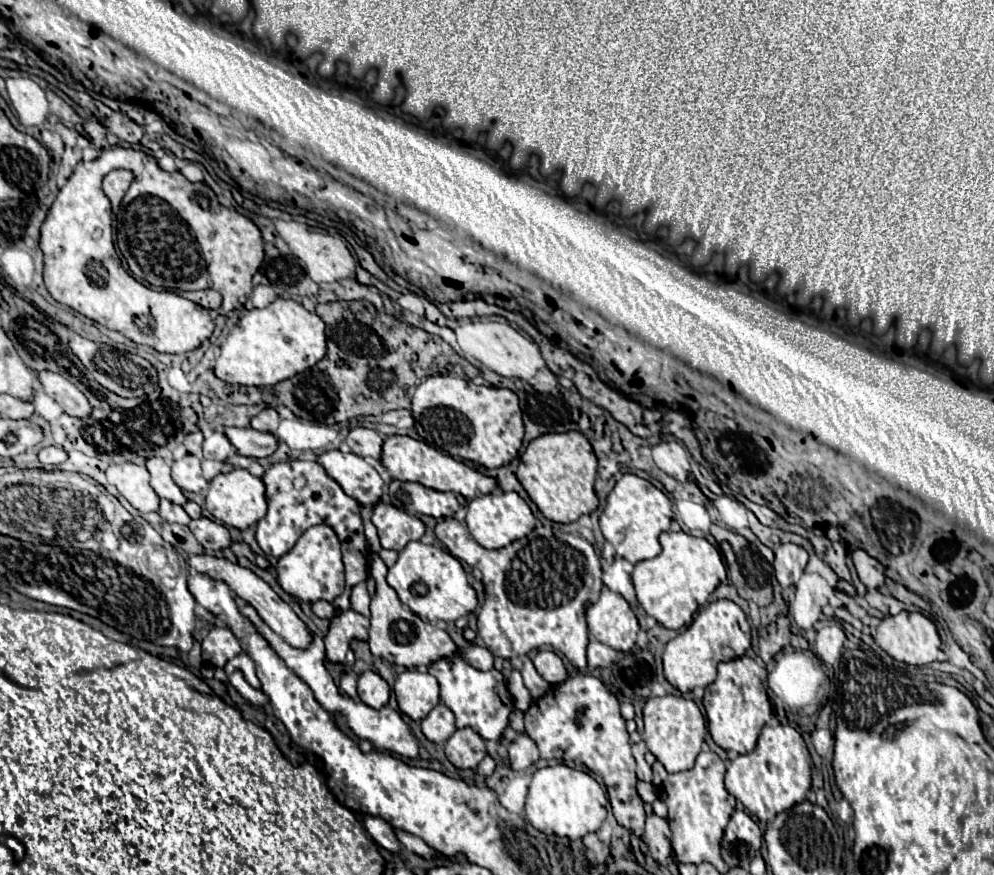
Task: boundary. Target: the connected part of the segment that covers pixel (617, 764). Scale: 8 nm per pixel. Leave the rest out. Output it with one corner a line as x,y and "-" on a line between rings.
576,674
572,676
572,692
564,692
562,686
552,686
544,696
532,700
524,712
524,722
526,734
538,744
544,760
582,760
588,770
604,780
616,820
634,836
644,834
644,802
636,792
636,762
626,722
620,716
618,698
602,680
590,674

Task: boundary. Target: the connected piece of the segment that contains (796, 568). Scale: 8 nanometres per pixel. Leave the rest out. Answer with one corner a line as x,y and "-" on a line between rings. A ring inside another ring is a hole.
782,544
776,550
776,560
774,560
774,572
776,579
782,588
796,584
800,574
804,572
804,566
808,562
808,552
796,544

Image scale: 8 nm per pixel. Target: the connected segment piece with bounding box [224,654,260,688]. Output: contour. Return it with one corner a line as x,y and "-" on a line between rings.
240,654
240,656
232,658
232,660
228,660
228,664
224,666
224,670
226,670
226,674
232,674
232,672
240,670
240,672
246,676
246,682
248,682
250,686
260,688
260,680
256,678
256,672
254,672
254,662
250,660
248,654

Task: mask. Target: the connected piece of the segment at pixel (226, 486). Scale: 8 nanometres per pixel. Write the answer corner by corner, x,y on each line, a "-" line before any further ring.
234,468
234,470
230,470
226,474
218,474
216,478
210,480
210,490
206,496
206,508
222,524
244,530
248,526
256,524
260,518
264,518
264,514
266,514
264,490
266,490
266,486
260,478
252,476
244,468

